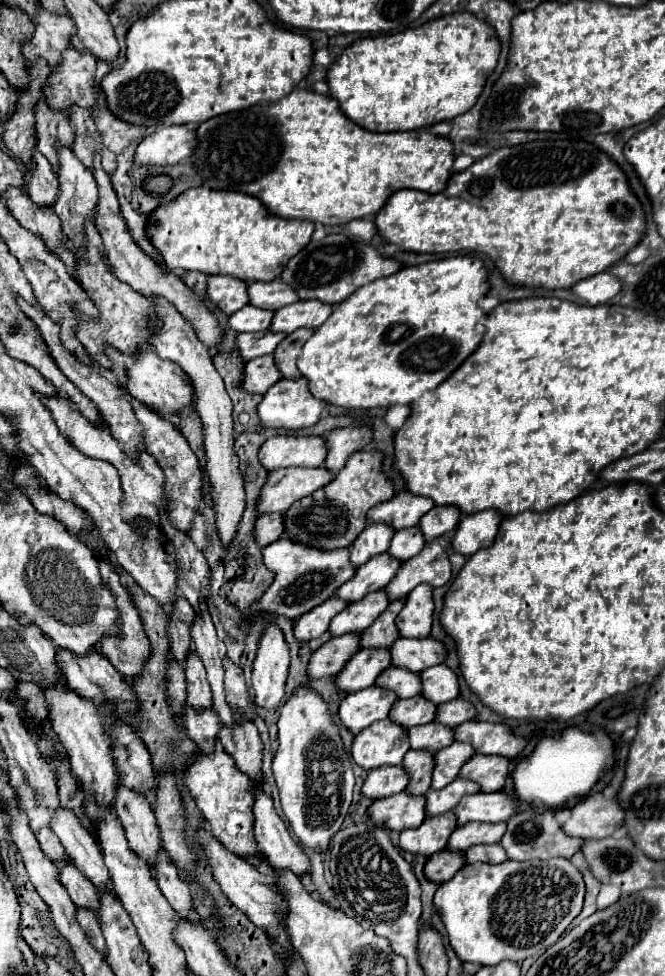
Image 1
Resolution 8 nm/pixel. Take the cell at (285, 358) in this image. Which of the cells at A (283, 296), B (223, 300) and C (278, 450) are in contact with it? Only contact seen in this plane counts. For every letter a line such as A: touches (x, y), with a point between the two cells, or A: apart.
A: apart
B: apart
C: apart

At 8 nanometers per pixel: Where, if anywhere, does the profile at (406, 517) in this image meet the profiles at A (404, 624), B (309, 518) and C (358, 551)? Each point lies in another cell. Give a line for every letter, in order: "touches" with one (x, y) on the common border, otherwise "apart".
A: apart
B: touches (375, 505)
C: touches (383, 524)

